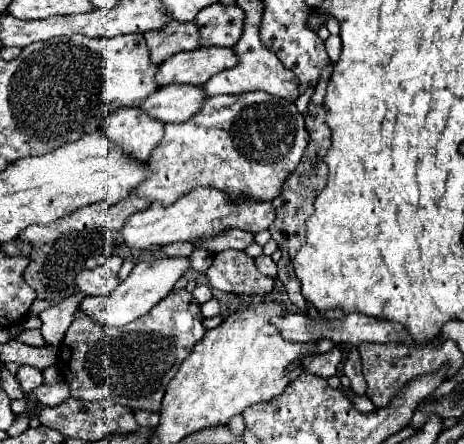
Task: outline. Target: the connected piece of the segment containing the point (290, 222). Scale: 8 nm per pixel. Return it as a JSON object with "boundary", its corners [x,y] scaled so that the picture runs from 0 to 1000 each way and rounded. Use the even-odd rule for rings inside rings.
{"boundary":[[[666,234],[666,252],[657,261],[657,288],[666,297],[666,324],[662,324],[662,333],[653,342],[653,356],[649,356],[640,383],[631,383],[631,392],[619,401],[614,428],[606,428],[606,437],[588,450],[597,486],[580,509],[580,523],[584,523],[588,541],[601,550],[601,563],[610,568],[606,586],[597,590],[601,631],[610,635],[614,658],[619,658],[623,676],[631,680],[631,689],[640,689],[649,703],[662,694],[662,680],[649,667],[649,640],[644,640],[644,631],[640,631],[640,622],[631,613],[627,586],[640,572],[640,563],[657,550],[657,491],[666,491],[666,482],[675,477],[675,455],[679,455],[679,441],[683,441],[679,432],[692,432],[696,419],[700,419],[700,405],[705,405],[705,374],[700,374],[696,356],[705,347],[713,302],[709,302],[709,288],[700,284],[700,239]]]}

